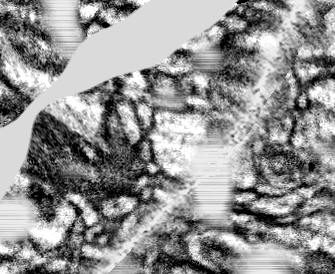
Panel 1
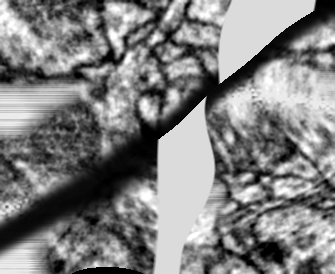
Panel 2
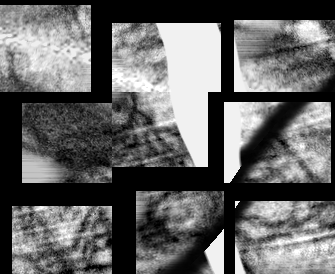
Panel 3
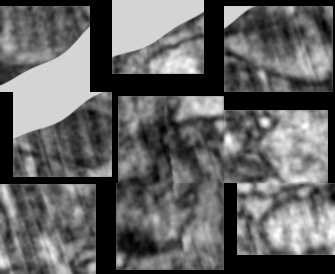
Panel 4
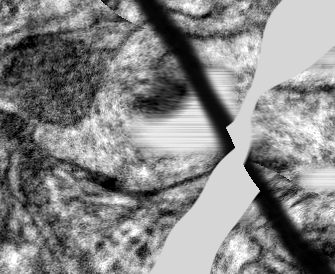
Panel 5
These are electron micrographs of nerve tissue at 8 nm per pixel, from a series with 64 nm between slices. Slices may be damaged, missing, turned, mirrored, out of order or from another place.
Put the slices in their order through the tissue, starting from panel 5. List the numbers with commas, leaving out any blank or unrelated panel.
5, 2, 4, 3, 1

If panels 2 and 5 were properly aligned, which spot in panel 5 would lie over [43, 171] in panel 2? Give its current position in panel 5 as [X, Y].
[62, 129]

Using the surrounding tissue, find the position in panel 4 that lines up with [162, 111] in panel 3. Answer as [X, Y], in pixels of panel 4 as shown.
[187, 101]

